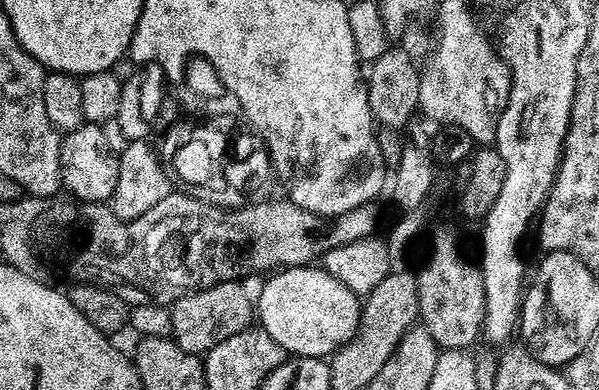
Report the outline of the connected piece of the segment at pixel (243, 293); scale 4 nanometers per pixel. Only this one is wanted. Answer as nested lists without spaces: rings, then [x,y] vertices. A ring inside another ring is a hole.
[[[232,280],[222,284],[212,284],[198,292],[189,292],[171,305],[173,313],[173,333],[171,339],[183,350],[194,354],[204,354],[219,342],[239,334],[239,330],[250,327],[255,320],[255,300],[245,289],[244,283]]]

